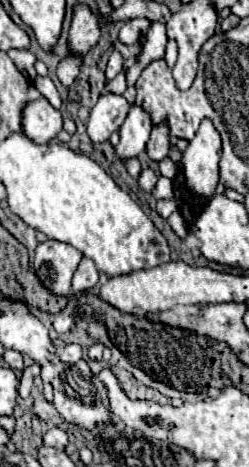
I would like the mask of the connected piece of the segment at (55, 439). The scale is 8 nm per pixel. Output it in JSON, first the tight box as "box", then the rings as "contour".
{"box":[43,427,67,449],"contour":[[[51,427],[51,429],[45,433],[43,441],[45,441],[47,445],[55,447],[55,449],[65,449],[65,445],[67,445],[67,433],[65,433],[63,429],[59,429],[59,427]]]}

